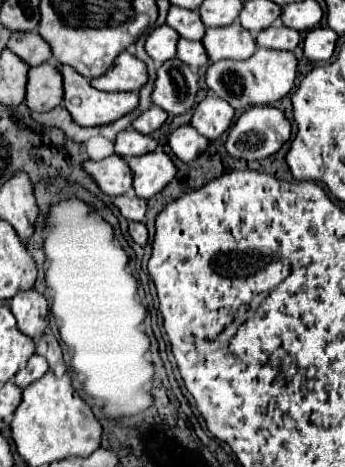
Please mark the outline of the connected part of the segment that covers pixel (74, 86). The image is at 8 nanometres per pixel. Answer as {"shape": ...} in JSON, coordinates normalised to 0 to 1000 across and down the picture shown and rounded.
{"shape":[[[162,139],[168,152],[180,156],[180,178],[186,178],[186,229],[197,242],[214,251],[214,263],[243,268],[243,272],[278,272],[278,268],[307,268],[325,263],[359,246],[371,246],[394,225],[400,225],[400,199],[301,199],[284,191],[267,191],[255,169],[220,156],[214,148],[191,139]]]}

